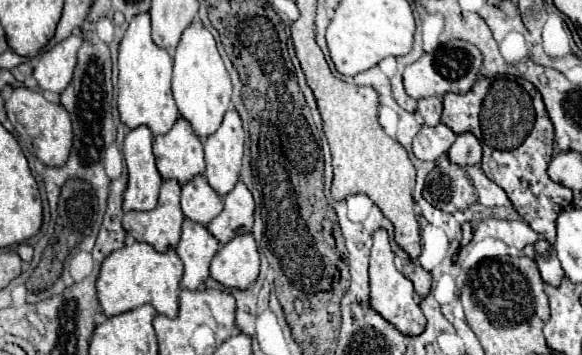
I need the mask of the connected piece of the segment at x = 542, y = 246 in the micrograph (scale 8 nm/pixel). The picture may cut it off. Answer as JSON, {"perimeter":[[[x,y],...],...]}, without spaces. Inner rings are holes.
{"perimeter":[[[546,239],[536,241],[534,247],[536,247],[536,265],[538,265],[538,269],[540,269],[542,279],[544,279],[548,285],[558,287],[560,281],[564,279],[564,271],[562,271],[562,267],[560,267],[560,261],[558,261],[558,257],[556,257],[554,247],[552,247]]]}

